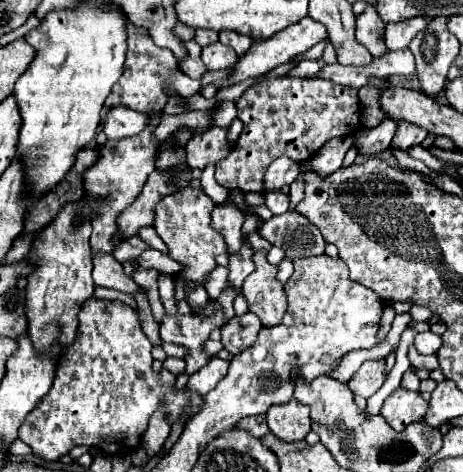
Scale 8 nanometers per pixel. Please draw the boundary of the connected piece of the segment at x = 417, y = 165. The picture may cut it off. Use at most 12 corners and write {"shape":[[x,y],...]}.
{"shape":[[393,150],[393,155],[405,169],[421,171],[431,178],[441,175],[407,153]]}

